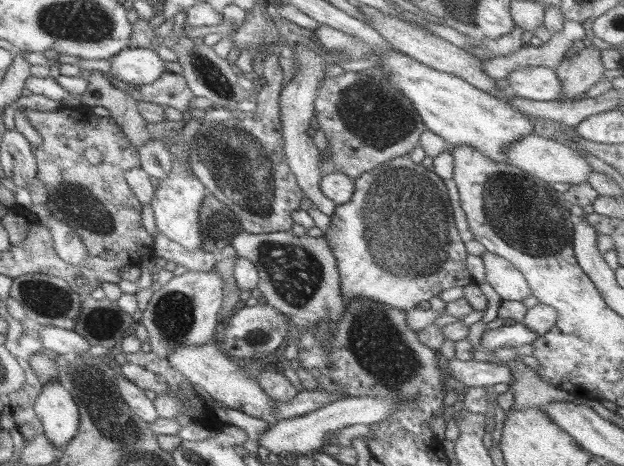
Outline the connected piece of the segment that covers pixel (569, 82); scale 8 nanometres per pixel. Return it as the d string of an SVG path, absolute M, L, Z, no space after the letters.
M586 47L572 57L563 60L554 68L561 81L561 101L574 101L585 95L604 75L600 49Z

